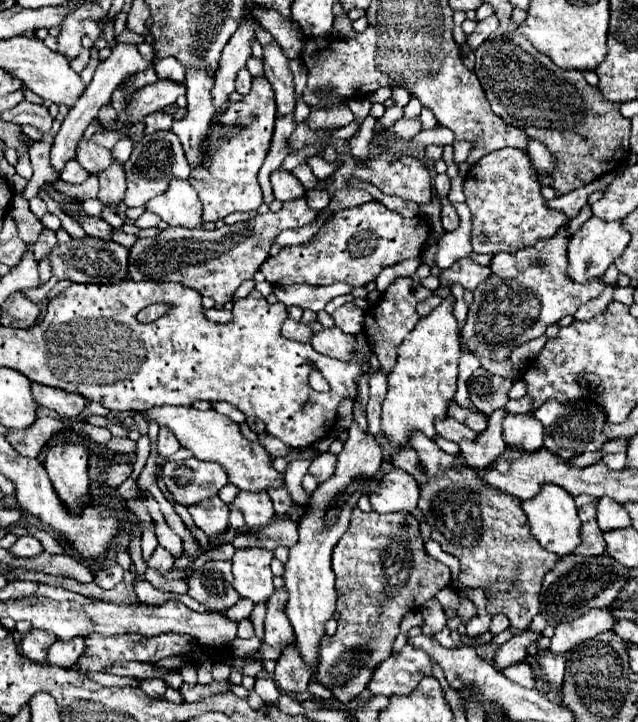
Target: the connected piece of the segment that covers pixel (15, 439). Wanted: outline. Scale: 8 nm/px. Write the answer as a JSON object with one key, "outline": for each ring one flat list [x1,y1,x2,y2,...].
{"outline":[[43,416,43,418,37,418,37,420,35,420,29,428,25,428,25,430,13,430,13,428,7,430,5,438,7,438,7,442,11,442,11,444,15,446,15,449,19,450,21,455,30,457,36,454,36,450,33,448,43,448,43,446,47,444,47,440,49,440,55,432,59,432,59,430,63,430,63,428,65,428,65,426,63,426,61,420]]}

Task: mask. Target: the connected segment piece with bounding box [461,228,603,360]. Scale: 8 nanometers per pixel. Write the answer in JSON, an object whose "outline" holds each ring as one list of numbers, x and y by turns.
{"outline":[[565,228,559,236,537,244,535,248,519,250,515,256,495,254,491,260,491,276,475,288,473,304,467,322,461,330,467,350,479,358,503,360,513,348,543,336,549,324,559,322,567,314,603,292,603,284,571,284,567,280,567,236]]}

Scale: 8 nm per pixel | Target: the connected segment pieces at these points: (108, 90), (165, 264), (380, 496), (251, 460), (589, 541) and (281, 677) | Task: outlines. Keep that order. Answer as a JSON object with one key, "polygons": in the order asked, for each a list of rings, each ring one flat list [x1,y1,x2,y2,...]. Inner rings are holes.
{"polygons":[[[117,42,113,48,111,48,111,56,107,60,103,60,97,70,95,70,95,76,93,76,93,82,87,86,87,90,81,94,81,98,75,102,75,106,69,110,69,114,65,116,63,124,61,124,61,130,59,134,55,136,55,142,53,142,53,148,51,148,51,166,55,166,57,170,61,170,65,166,67,160,75,158,77,154,77,144,79,140,83,138,83,132,85,128,97,118,97,112,101,106,109,104,111,102,111,94,115,92,117,84,127,76,127,74,137,74,141,70,147,70,151,68,153,64,143,60,143,56,139,54,137,50,137,44,125,44,125,42]],[[291,200,285,202,279,212,267,212,243,224,223,224,215,230,207,230,203,226,195,230,169,226,157,238,143,238,129,250,129,278,179,282,223,306,233,300,233,294,241,282,253,278,263,260,267,260,269,248,279,232,305,226,313,220,315,210,307,208,305,200]],[[391,468,377,484,377,492,369,494,375,512,413,512,419,500,419,484,405,470]],[[157,406,157,408,143,410,139,414,147,422,149,420,157,422,159,428,167,426,175,434,179,444,191,450,195,458,221,464,227,470,229,482,235,484,239,490,259,492,259,490,267,490,269,486,279,486,283,480,283,474,273,470,271,456,265,452,265,448,259,442,245,440,239,430,239,424,215,410,201,412,193,406]],[[595,520,593,522,583,522,581,536,583,536,583,542,575,550,577,554,581,554,581,556,599,556,599,554,605,554,607,546,605,546,605,540,603,540,603,532,597,526]],[[285,648,281,652,273,680,285,694,297,694,307,690,311,682,311,668,307,668,297,648]]]}

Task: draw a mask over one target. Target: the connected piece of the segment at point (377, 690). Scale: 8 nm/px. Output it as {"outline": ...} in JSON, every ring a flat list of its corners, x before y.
{"outline":[[405,644,401,652,393,654,387,662,381,662,375,668,367,690,373,696,407,694,423,676,431,676,431,658,421,649]]}

